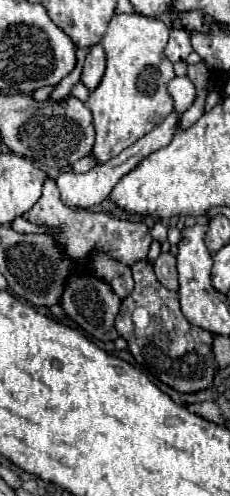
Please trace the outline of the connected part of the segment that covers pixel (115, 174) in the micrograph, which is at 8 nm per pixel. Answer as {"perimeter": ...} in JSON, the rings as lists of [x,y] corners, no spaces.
{"perimeter":[[[173,110],[173,112],[171,112],[161,124],[157,124],[147,136],[143,136],[141,140],[137,140],[133,146],[129,146],[127,150],[123,150],[119,156],[111,158],[109,162],[105,162],[105,164],[101,164],[101,166],[97,166],[97,168],[93,168],[93,170],[89,170],[89,172],[85,172],[85,174],[61,172],[59,178],[57,178],[57,188],[59,188],[59,192],[61,192],[63,204],[69,206],[69,208],[73,208],[73,206],[77,206],[77,208],[93,208],[93,206],[99,206],[99,204],[111,194],[111,190],[115,188],[115,184],[117,184],[127,172],[135,170],[137,164],[139,164],[141,160],[145,160],[149,154],[153,154],[153,152],[165,148],[165,146],[173,140],[173,136],[175,136],[177,130],[179,130],[179,112]]]}

